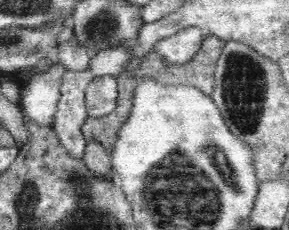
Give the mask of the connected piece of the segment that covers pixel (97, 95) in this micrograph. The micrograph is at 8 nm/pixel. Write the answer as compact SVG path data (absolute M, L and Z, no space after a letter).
M104 75L92 78L86 88L86 107L89 118L102 118L116 110L118 102L117 77Z

